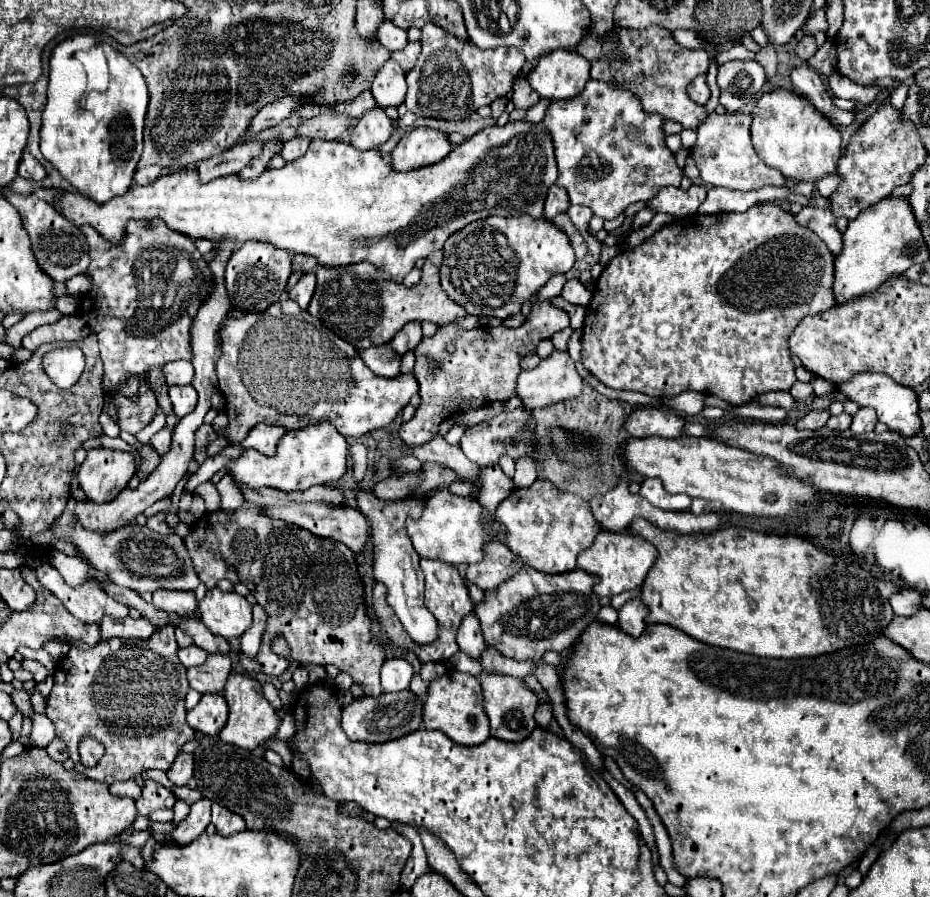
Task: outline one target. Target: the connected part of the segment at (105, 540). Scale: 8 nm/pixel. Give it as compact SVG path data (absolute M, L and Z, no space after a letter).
M68 501L66 511L60 519L52 525L52 531L60 537L66 537L74 541L76 549L82 553L82 559L90 563L90 567L104 571L116 585L132 589L136 593L154 593L158 589L170 589L170 591L194 591L200 585L200 577L194 571L194 563L188 555L188 549L182 541L182 537L168 533L160 535L148 527L140 525L128 525L118 531L100 535L86 531L80 527L74 519L74 501Z

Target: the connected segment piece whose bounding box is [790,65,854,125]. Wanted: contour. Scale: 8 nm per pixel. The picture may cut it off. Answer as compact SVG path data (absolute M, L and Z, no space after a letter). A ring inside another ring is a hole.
M800 65L800 67L794 67L790 71L790 79L792 79L792 85L794 89L804 95L806 99L810 99L814 103L814 107L824 113L834 125L850 125L854 121L854 113L852 111L842 111L842 109L836 109L832 103L830 103L830 95L826 91L826 85L822 83L820 75L808 67L808 65Z

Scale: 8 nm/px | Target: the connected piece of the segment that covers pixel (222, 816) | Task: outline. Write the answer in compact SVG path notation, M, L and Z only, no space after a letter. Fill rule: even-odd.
M212 805L212 823L216 825L216 831L224 837L246 829L246 823L242 821L242 817L238 817L236 813L232 813L220 805Z

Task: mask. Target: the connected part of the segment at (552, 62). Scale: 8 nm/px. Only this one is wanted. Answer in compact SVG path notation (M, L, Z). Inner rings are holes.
M554 51L528 73L534 91L548 99L572 99L590 79L590 61L572 51Z

